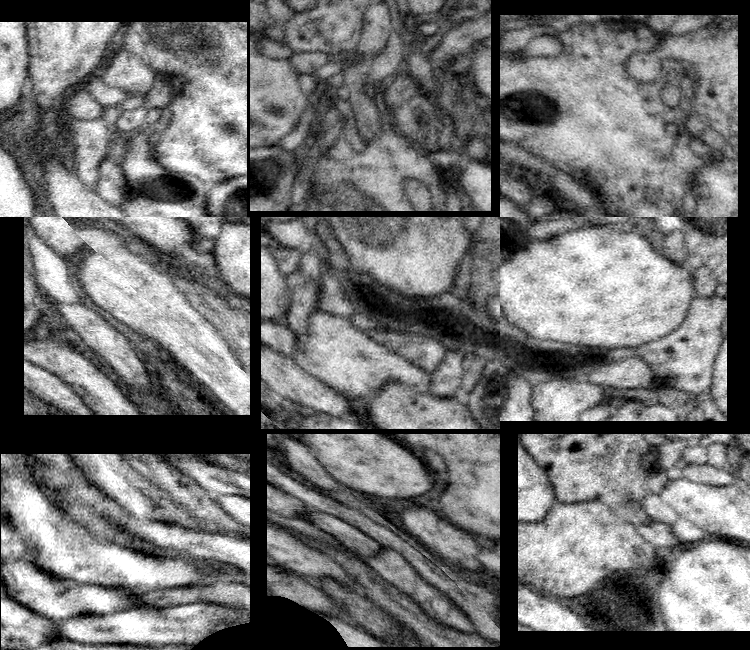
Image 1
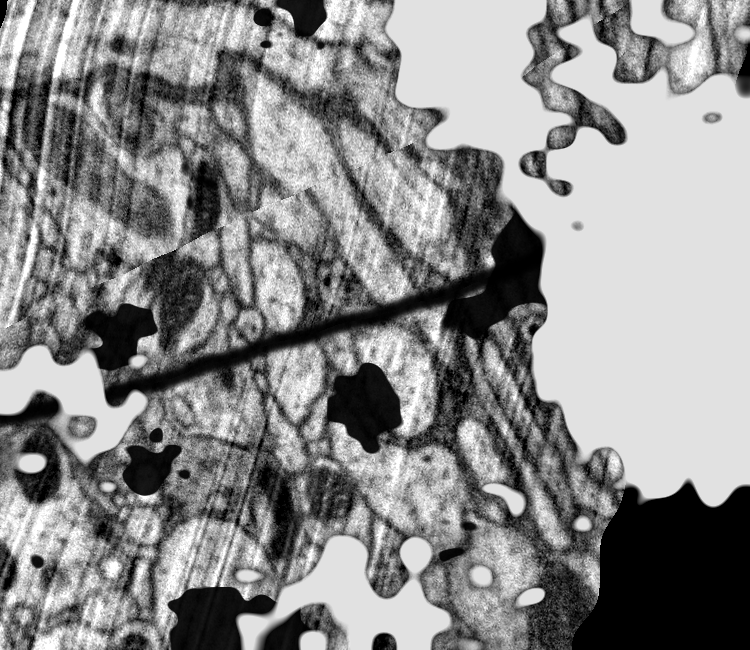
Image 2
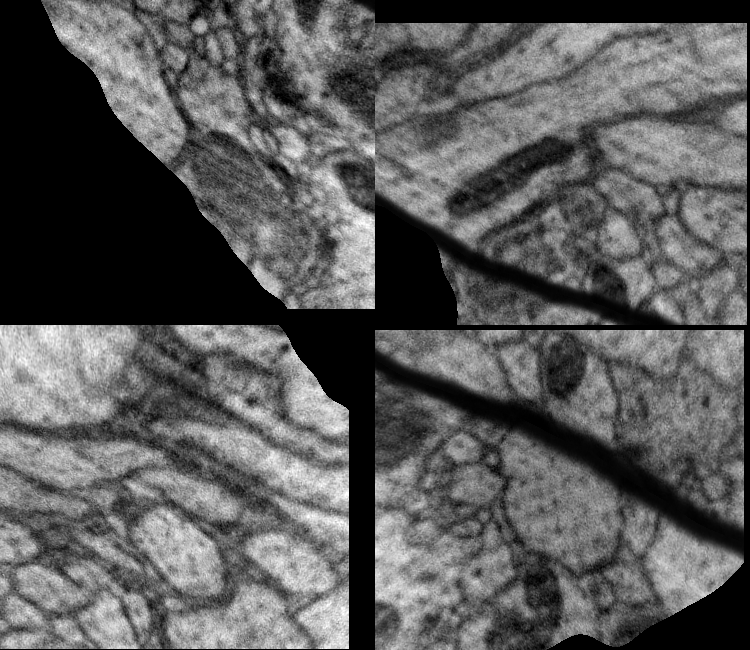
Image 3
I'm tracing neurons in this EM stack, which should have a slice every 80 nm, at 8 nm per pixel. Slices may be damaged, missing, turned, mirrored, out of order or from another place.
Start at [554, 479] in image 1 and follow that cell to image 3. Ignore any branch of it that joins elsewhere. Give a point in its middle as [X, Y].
[663, 431]

